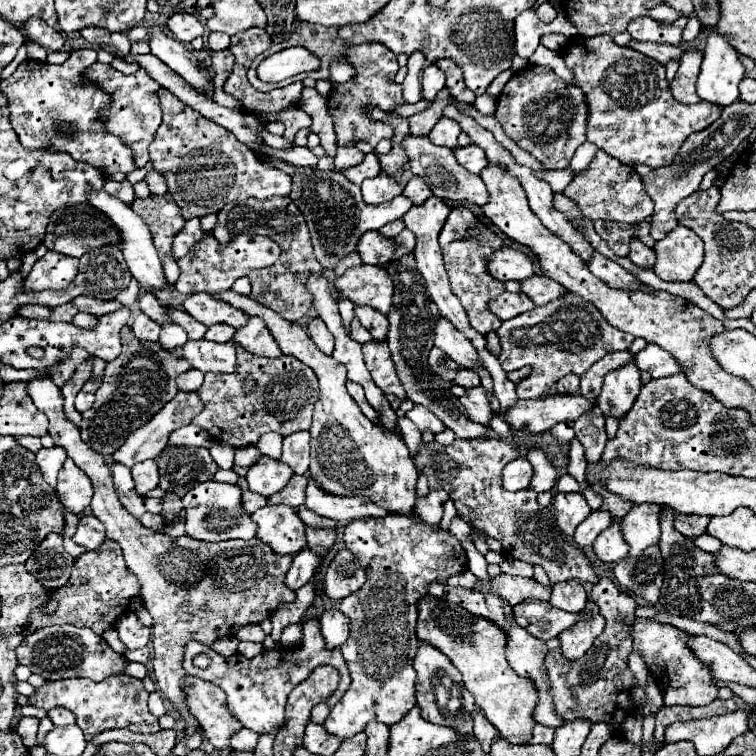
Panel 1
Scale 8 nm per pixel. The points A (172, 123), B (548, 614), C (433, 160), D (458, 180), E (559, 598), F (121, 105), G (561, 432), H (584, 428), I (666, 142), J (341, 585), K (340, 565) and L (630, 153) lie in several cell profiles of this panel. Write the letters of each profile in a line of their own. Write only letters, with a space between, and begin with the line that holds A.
A
B
C D
E
F
G
H
I L
J K

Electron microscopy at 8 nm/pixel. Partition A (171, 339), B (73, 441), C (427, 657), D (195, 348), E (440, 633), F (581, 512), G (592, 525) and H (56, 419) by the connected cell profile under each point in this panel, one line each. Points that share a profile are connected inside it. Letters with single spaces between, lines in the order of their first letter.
A
B H
C
D
E
F
G

